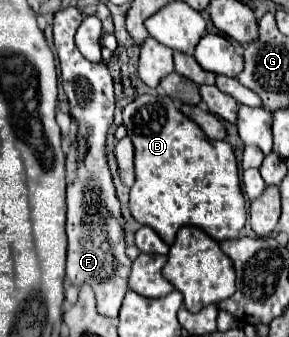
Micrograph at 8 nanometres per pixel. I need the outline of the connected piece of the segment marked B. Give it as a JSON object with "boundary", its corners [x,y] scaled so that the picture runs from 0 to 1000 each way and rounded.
{"boundary":[[[491,279],[429,320],[422,344],[471,439],[471,540],[450,558],[457,641],[533,677],[574,724],[602,718],[630,671],[699,677],[754,718],[830,700],[851,605],[803,433],[720,415],[699,380],[651,356],[581,285]]]}

